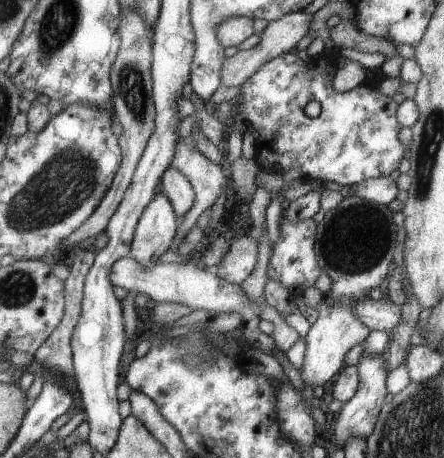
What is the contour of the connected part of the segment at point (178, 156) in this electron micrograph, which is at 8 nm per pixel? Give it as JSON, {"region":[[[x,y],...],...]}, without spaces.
{"region":[[[181,137],[177,140],[177,143],[175,143],[175,153],[173,153],[173,159],[171,159],[170,166],[187,177],[195,192],[193,205],[191,205],[186,215],[183,215],[181,219],[178,219],[175,235],[170,243],[170,249],[173,250],[177,248],[177,243],[179,243],[181,239],[184,239],[185,235],[187,235],[189,229],[196,223],[196,219],[202,212],[214,203],[221,192],[225,193],[225,189],[230,185],[230,181],[229,178],[223,175],[223,171],[221,171],[217,163],[209,161],[207,157],[203,157],[203,155],[197,151],[197,148],[193,149],[193,147],[189,145],[189,142]]]}

